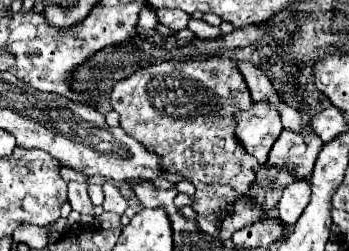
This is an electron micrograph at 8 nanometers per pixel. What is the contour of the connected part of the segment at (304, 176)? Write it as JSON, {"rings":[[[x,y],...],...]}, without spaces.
{"rings":[[[305,124],[305,130],[305,136],[283,130],[269,152],[267,164],[273,168],[285,168],[297,180],[309,180],[323,142],[309,132],[309,124]]]}

